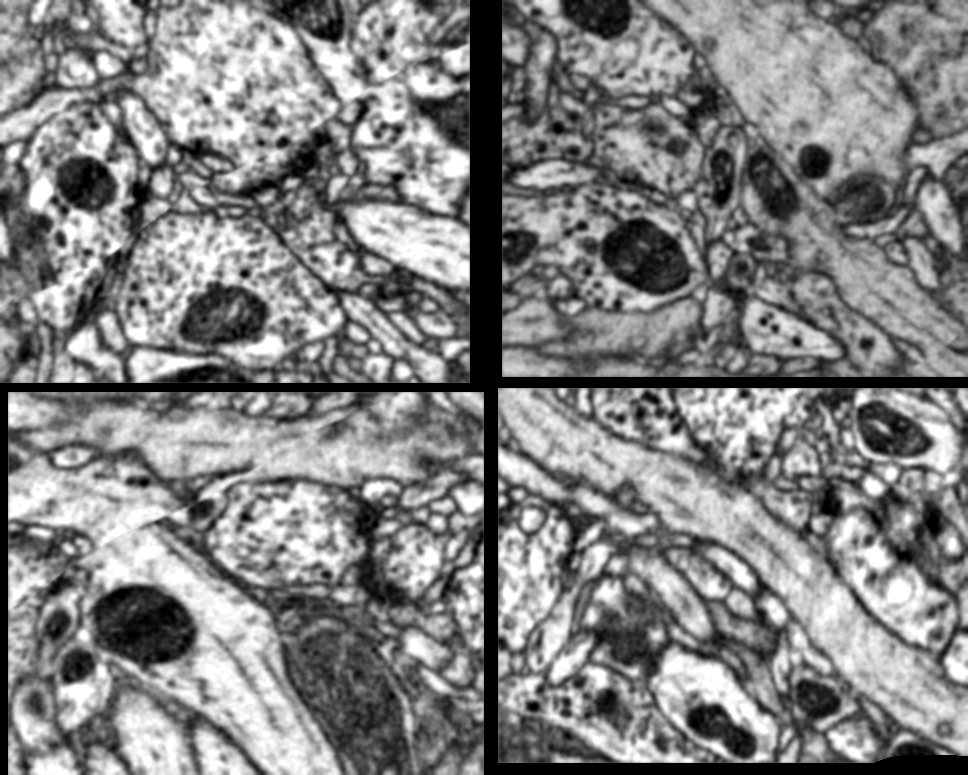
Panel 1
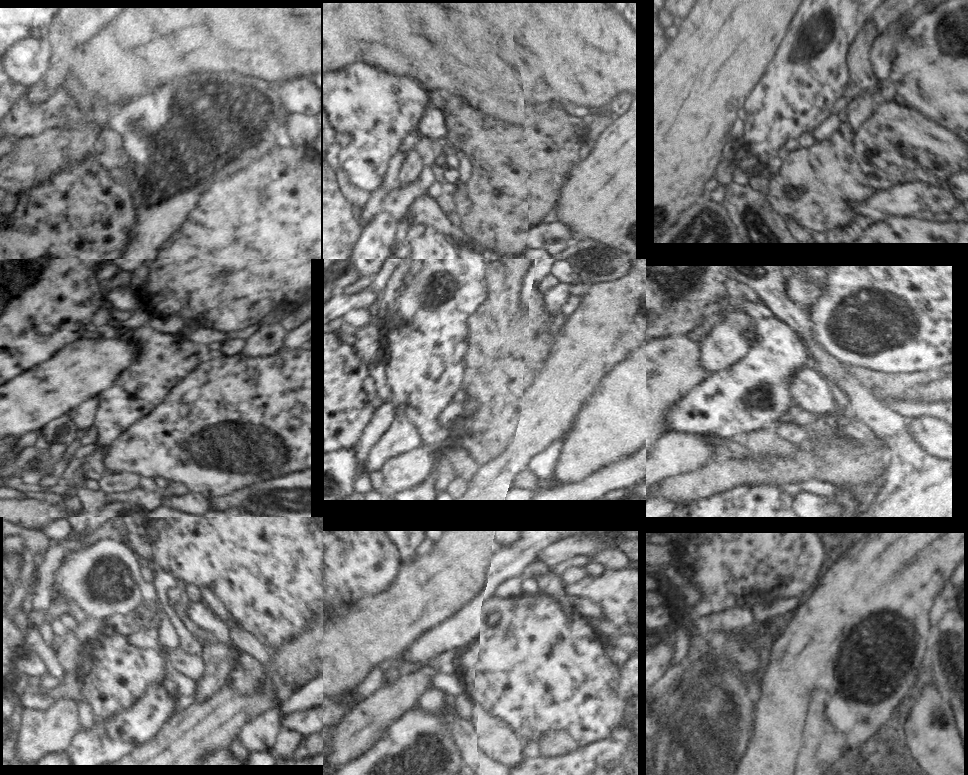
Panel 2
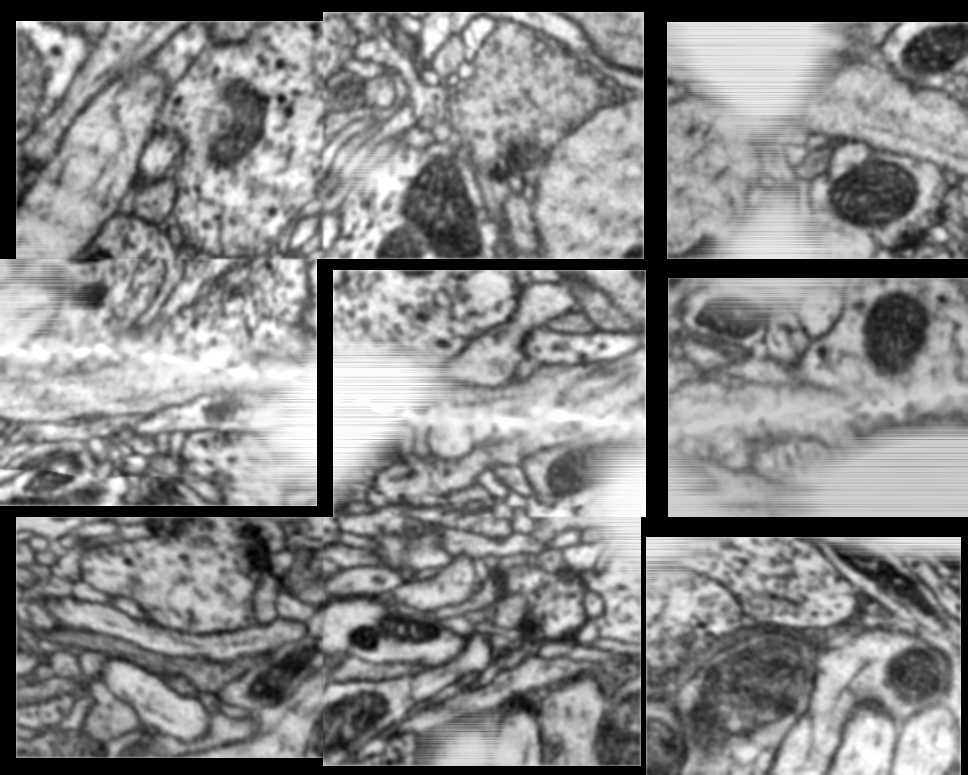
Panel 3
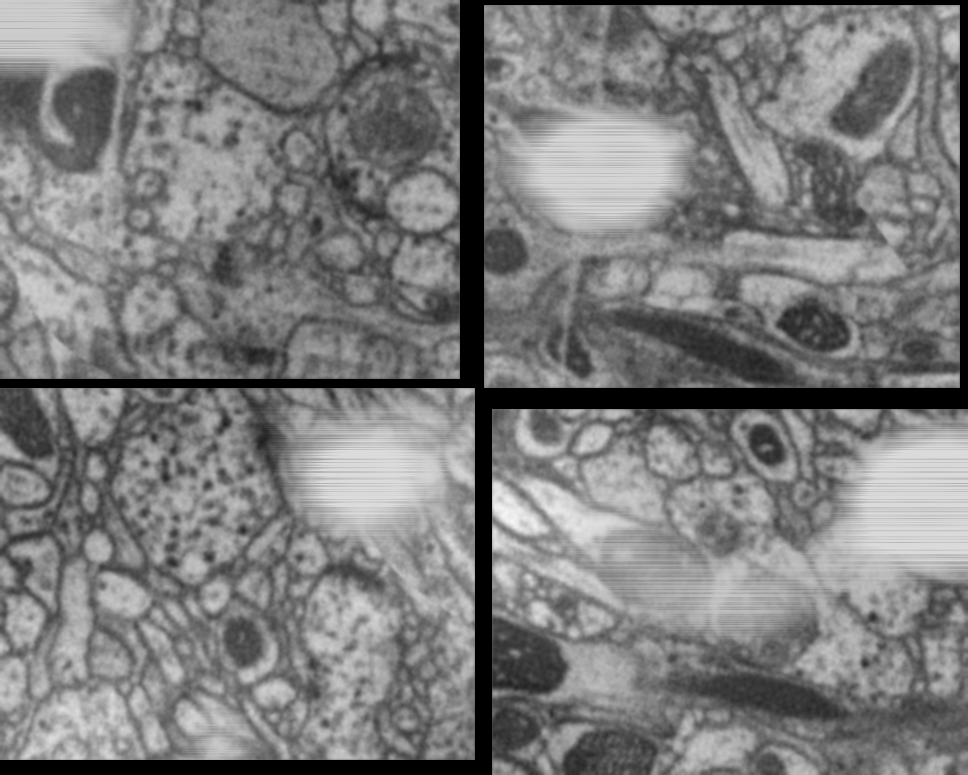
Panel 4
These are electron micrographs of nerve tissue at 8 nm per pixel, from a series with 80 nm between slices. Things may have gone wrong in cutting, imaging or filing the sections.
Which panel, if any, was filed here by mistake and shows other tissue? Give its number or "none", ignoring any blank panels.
4

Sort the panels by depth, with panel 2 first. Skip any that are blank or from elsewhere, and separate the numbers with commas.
2, 1, 3

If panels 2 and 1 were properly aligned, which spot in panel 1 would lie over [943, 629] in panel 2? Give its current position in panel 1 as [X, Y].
[66, 604]

